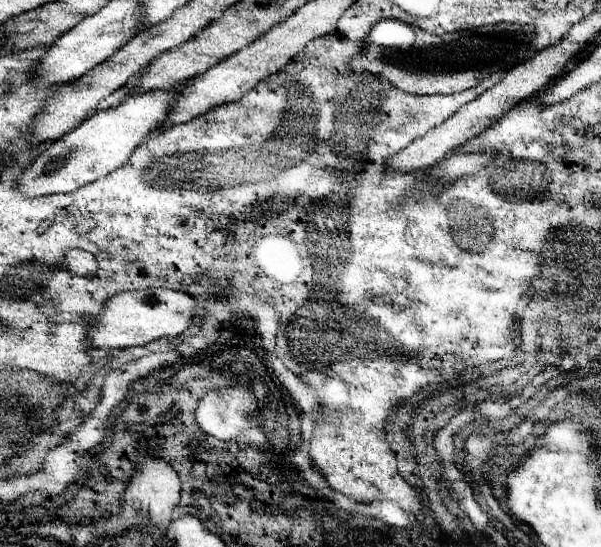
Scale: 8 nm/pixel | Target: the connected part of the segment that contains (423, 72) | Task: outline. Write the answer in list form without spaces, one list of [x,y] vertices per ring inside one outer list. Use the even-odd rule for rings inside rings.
[[[385,19],[369,31],[363,51],[349,63],[349,73],[371,73],[389,85],[413,95],[449,95],[477,87],[485,77],[505,71],[529,57],[535,31],[529,25],[497,23],[473,29],[473,33],[431,35],[403,21]]]

